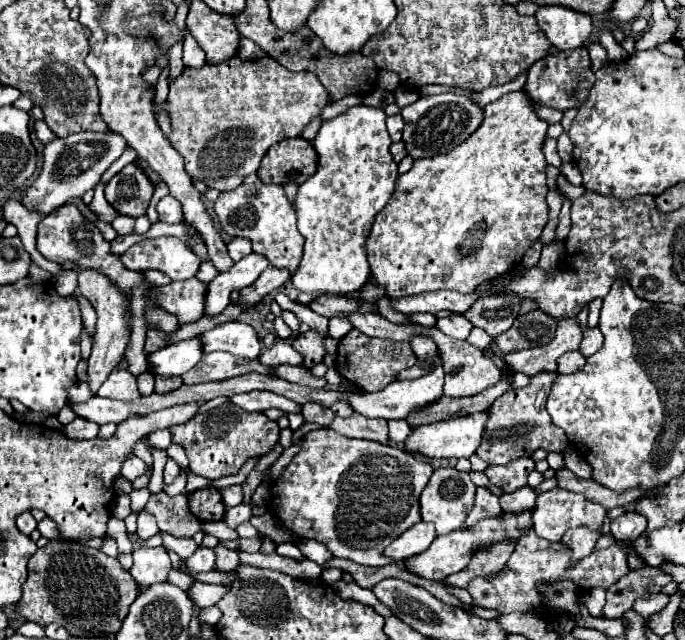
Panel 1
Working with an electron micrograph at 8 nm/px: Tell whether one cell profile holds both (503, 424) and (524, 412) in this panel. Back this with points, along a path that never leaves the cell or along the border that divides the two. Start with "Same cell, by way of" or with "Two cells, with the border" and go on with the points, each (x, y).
Same cell, by way of (514, 421)

